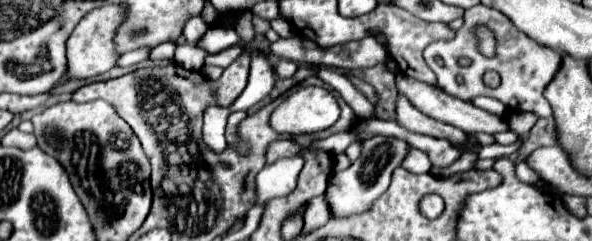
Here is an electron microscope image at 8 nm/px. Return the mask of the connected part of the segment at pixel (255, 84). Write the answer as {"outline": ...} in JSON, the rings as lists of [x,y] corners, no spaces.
{"outline":[[[252,52],[252,64],[250,64],[250,78],[248,78],[248,86],[242,92],[240,100],[236,100],[236,104],[232,104],[234,110],[248,110],[250,106],[254,106],[256,102],[260,102],[274,86],[274,70],[272,64],[268,62],[268,58]]]}

